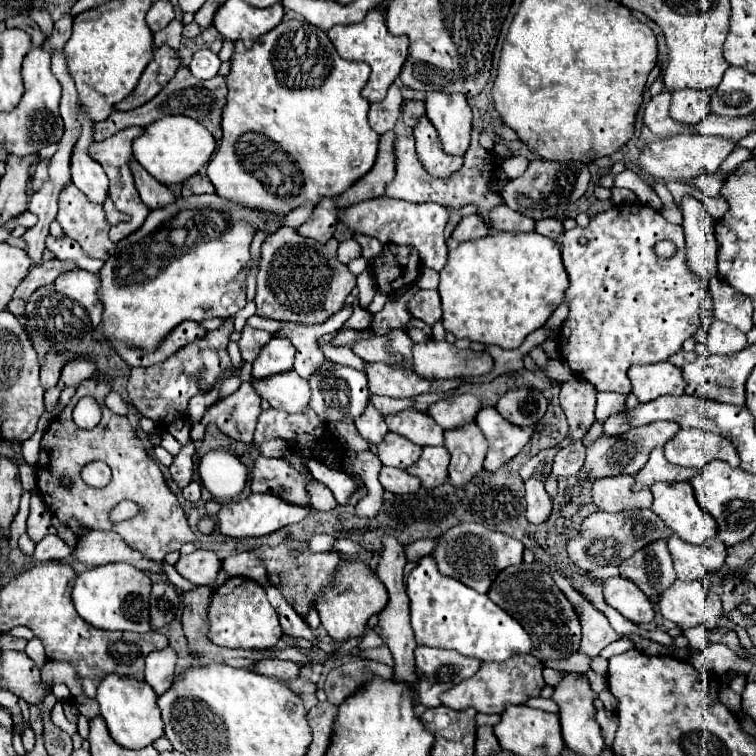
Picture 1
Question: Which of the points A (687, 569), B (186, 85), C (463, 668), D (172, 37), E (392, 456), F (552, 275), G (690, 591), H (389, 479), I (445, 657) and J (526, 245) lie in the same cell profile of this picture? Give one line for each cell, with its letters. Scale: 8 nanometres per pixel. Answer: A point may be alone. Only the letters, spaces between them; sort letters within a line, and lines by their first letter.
A
B
C I
D
E
F J
G
H

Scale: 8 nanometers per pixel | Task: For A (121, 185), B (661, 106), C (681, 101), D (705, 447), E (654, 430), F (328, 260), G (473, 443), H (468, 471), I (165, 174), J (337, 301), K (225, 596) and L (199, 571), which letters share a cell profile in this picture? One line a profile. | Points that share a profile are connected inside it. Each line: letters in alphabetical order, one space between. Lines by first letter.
A
B
C
D
E
F J
G H
I
K
L

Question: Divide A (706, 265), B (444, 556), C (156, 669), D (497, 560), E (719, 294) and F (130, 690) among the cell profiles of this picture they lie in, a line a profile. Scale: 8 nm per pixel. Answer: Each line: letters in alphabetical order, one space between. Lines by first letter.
A
B D
C
E
F

